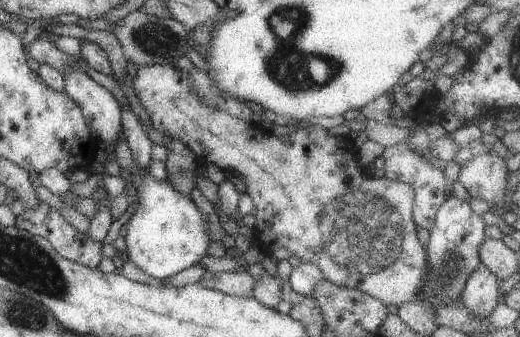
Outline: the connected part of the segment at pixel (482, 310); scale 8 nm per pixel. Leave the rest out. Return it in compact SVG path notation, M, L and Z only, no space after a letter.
M482 263L467 280L459 301L477 319L487 319L501 302L499 280Z

